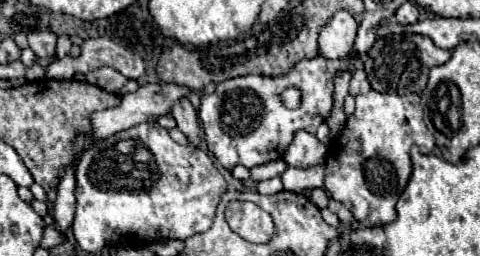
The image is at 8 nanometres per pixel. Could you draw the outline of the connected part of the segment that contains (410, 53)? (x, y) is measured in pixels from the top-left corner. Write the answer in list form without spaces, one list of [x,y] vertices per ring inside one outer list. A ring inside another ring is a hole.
[[[388,35],[374,43],[368,51],[374,61],[366,61],[366,75],[372,89],[380,93],[422,93],[428,81],[428,71],[436,65],[442,65],[452,55],[446,49],[440,49],[432,43],[430,37],[424,35]]]

